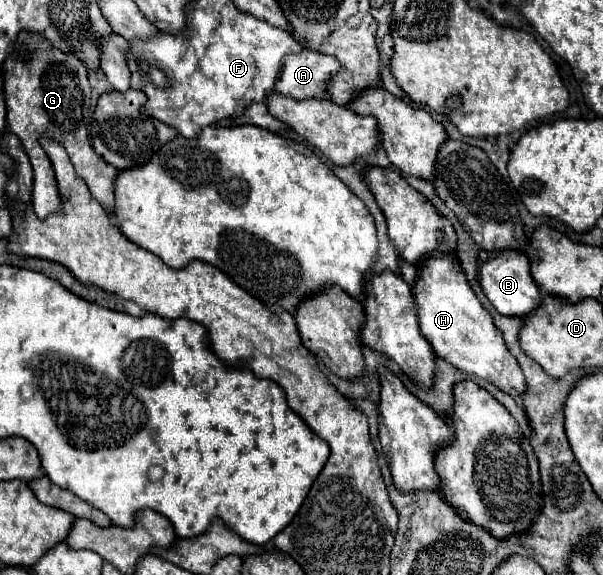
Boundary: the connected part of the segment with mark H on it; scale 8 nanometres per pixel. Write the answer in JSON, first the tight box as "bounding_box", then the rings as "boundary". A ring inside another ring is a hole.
{"bounding_box":[413,257,525,391],"boundary":[[[427,257],[419,265],[417,281],[413,285],[413,297],[417,303],[417,319],[423,337],[433,347],[435,355],[455,365],[465,373],[473,373],[501,391],[525,391],[525,377],[519,363],[509,353],[499,329],[495,329],[491,315],[479,303],[465,279],[465,273],[455,257]]]}

